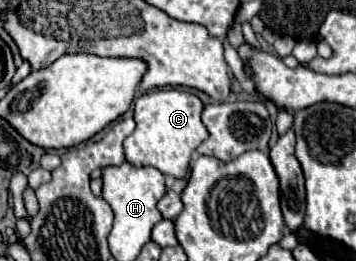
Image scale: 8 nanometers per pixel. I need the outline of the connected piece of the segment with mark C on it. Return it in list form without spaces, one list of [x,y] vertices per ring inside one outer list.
[[[152,90],[138,96],[134,102],[136,130],[124,140],[126,160],[134,166],[154,166],[162,174],[184,178],[192,152],[208,138],[208,130],[200,120],[202,110],[202,100],[184,90]]]

